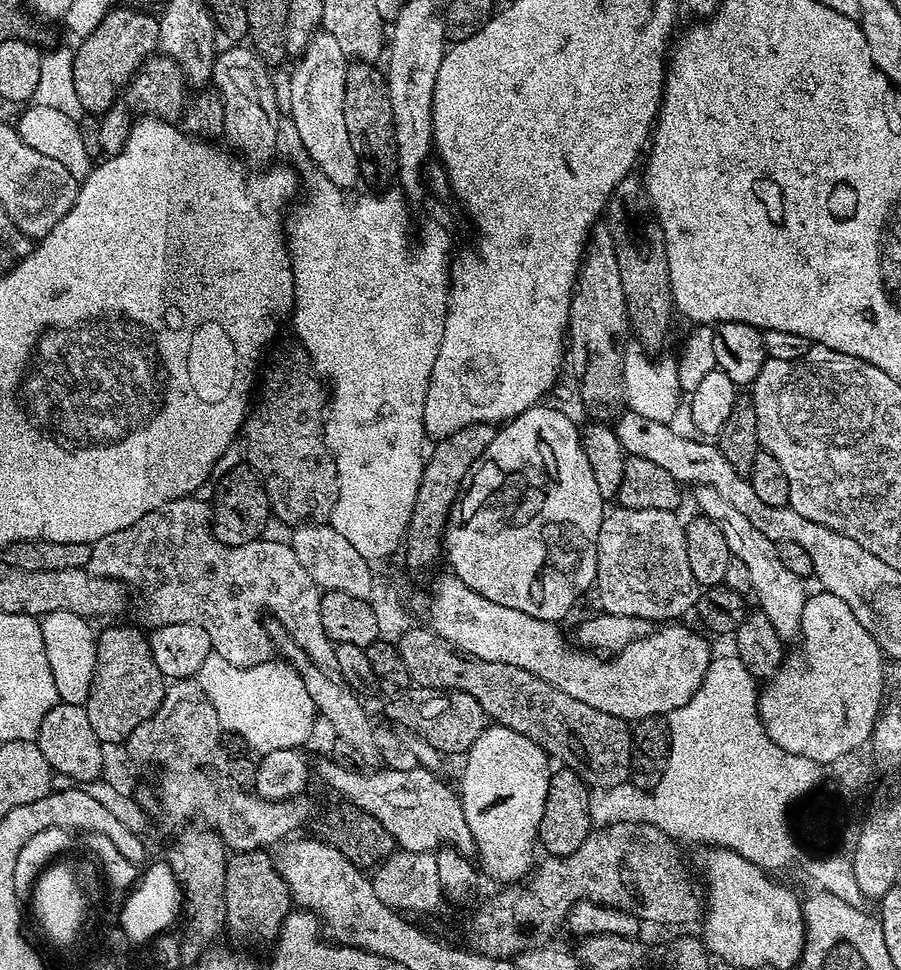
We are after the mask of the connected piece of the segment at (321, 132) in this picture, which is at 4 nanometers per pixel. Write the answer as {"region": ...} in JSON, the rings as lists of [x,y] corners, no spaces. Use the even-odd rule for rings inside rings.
{"region":[[[323,30],[313,36],[306,50],[295,61],[292,77],[288,80],[287,115],[298,130],[300,144],[307,157],[317,170],[334,186],[351,190],[361,183],[360,163],[350,146],[350,134],[346,130],[346,70],[350,60],[344,56],[337,39]]]}

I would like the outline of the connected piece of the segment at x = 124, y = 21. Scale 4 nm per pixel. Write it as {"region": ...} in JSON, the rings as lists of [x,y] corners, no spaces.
{"region":[[[113,7],[98,22],[94,34],[83,37],[75,45],[73,54],[73,78],[75,93],[85,113],[103,114],[116,103],[128,87],[132,77],[140,71],[145,59],[160,47],[159,19],[140,8]]]}

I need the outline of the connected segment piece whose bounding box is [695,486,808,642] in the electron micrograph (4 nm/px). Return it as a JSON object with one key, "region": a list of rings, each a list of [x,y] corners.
{"region":[[[697,487],[696,504],[701,513],[712,520],[726,534],[726,546],[730,546],[733,557],[738,562],[746,562],[749,568],[751,593],[758,600],[757,607],[759,611],[774,626],[774,630],[785,642],[792,641],[799,635],[801,628],[802,609],[808,597],[808,589],[806,590],[803,577],[791,573],[786,569],[786,565],[778,558],[778,550],[776,549],[777,541],[766,538],[766,534],[762,534],[762,530],[754,530],[754,522],[749,522],[734,506],[730,506],[730,502],[726,502],[726,498],[722,498],[722,494],[718,494],[718,490]]]}

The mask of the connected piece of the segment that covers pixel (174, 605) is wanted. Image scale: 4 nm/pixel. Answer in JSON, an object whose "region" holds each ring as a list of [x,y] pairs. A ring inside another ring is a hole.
{"region":[[[195,495],[183,496],[177,500],[171,500],[150,510],[148,514],[142,518],[138,518],[132,526],[126,526],[124,530],[114,530],[114,534],[106,534],[106,538],[98,538],[94,541],[92,546],[92,553],[90,554],[90,562],[87,566],[87,571],[92,572],[96,576],[101,576],[107,580],[116,580],[120,584],[131,587],[134,591],[140,592],[140,604],[148,611],[148,620],[152,623],[151,627],[157,629],[163,624],[193,624],[194,626],[202,626],[202,630],[206,630],[206,634],[210,634],[210,642],[212,643],[212,651],[217,656],[226,658],[226,662],[230,662],[239,668],[249,668],[255,664],[260,664],[263,660],[269,659],[274,652],[274,643],[269,636],[263,618],[264,612],[269,612],[269,617],[275,618],[279,621],[284,631],[292,637],[297,643],[301,645],[316,662],[323,661],[329,655],[330,641],[328,635],[322,630],[322,618],[320,617],[320,598],[322,589],[313,582],[310,574],[306,574],[306,570],[302,570],[302,562],[298,562],[298,558],[294,554],[291,543],[280,540],[268,540],[269,538],[261,538],[258,540],[251,540],[242,546],[230,546],[224,544],[212,532],[212,504],[209,501],[196,500]]]}

